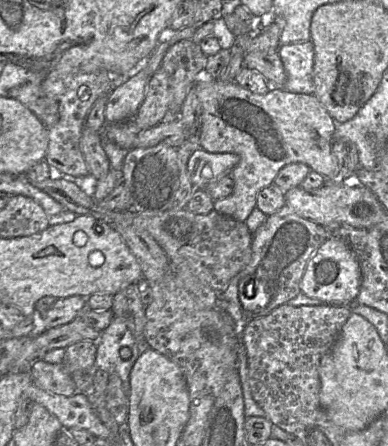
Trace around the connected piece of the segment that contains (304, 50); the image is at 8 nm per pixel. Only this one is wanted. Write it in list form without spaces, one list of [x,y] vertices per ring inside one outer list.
[[[312,41],[279,46],[278,54],[286,72],[283,89],[292,93],[313,94],[314,45]]]

